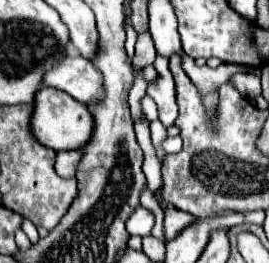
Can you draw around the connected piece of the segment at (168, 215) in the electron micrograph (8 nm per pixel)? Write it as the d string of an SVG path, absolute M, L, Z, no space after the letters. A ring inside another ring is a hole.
M161 200L159 206L161 206L163 212L165 212L165 236L167 236L167 240L175 238L185 226L189 226L189 222L195 220L191 214L185 214L183 210L177 210L175 206L171 206L171 204L165 202L165 200Z

